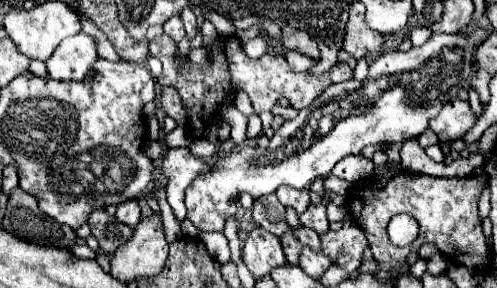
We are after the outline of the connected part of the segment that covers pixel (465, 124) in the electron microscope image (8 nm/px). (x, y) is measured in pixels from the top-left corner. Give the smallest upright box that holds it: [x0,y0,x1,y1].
[429,100,477,140]

